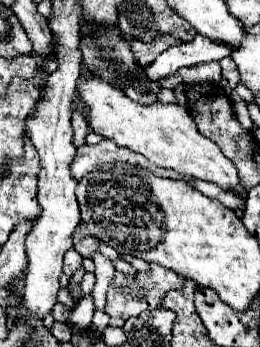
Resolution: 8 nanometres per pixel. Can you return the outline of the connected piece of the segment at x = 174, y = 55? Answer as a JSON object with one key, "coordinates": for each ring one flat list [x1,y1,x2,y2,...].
{"coordinates":[[196,35,192,41,182,43,178,47,166,49,152,65,148,65,144,71,150,81,158,81,162,77,174,75,180,67,208,63,208,61,220,61,222,57,228,57,232,53,232,47,222,41,212,41,208,37]]}

